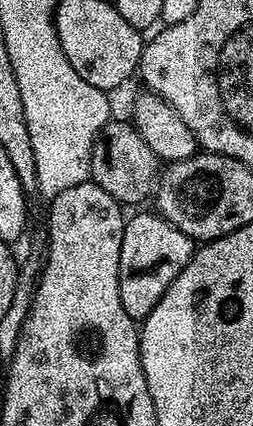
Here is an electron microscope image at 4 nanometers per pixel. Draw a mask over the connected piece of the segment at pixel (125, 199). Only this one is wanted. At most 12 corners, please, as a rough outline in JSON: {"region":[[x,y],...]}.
{"region":[[109,121],[90,178],[125,207],[149,201],[162,163],[135,126]]}

